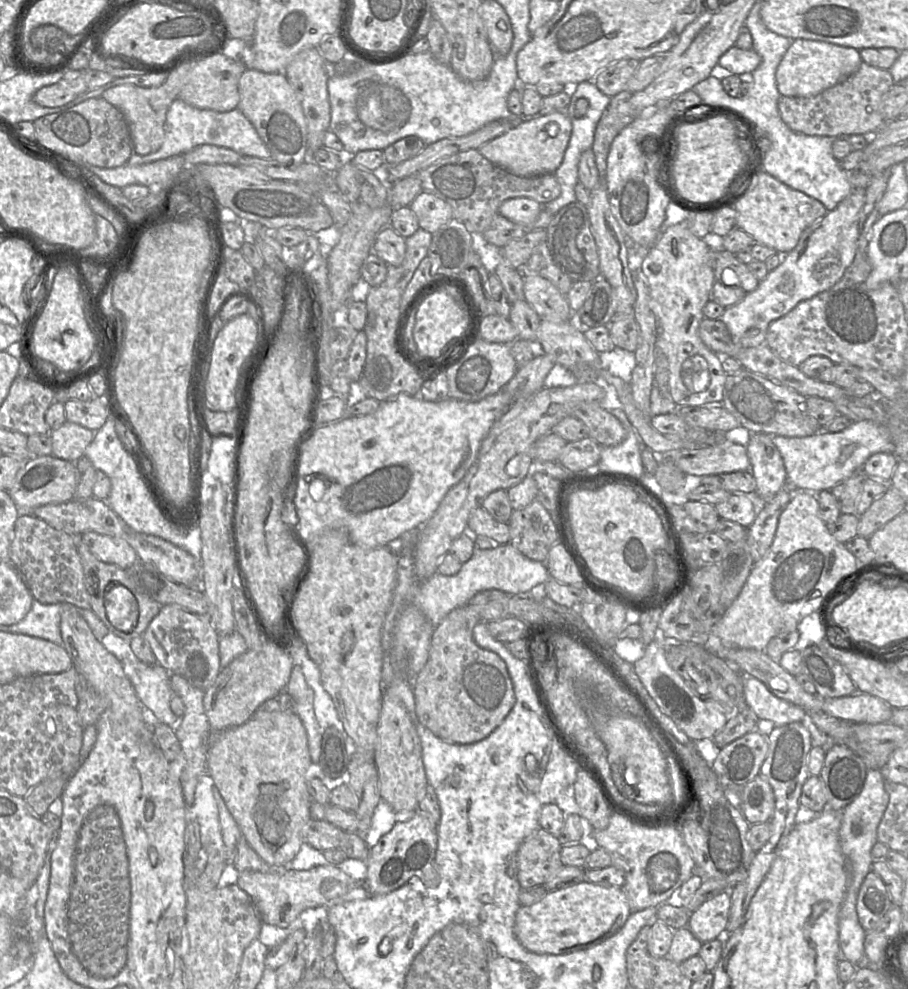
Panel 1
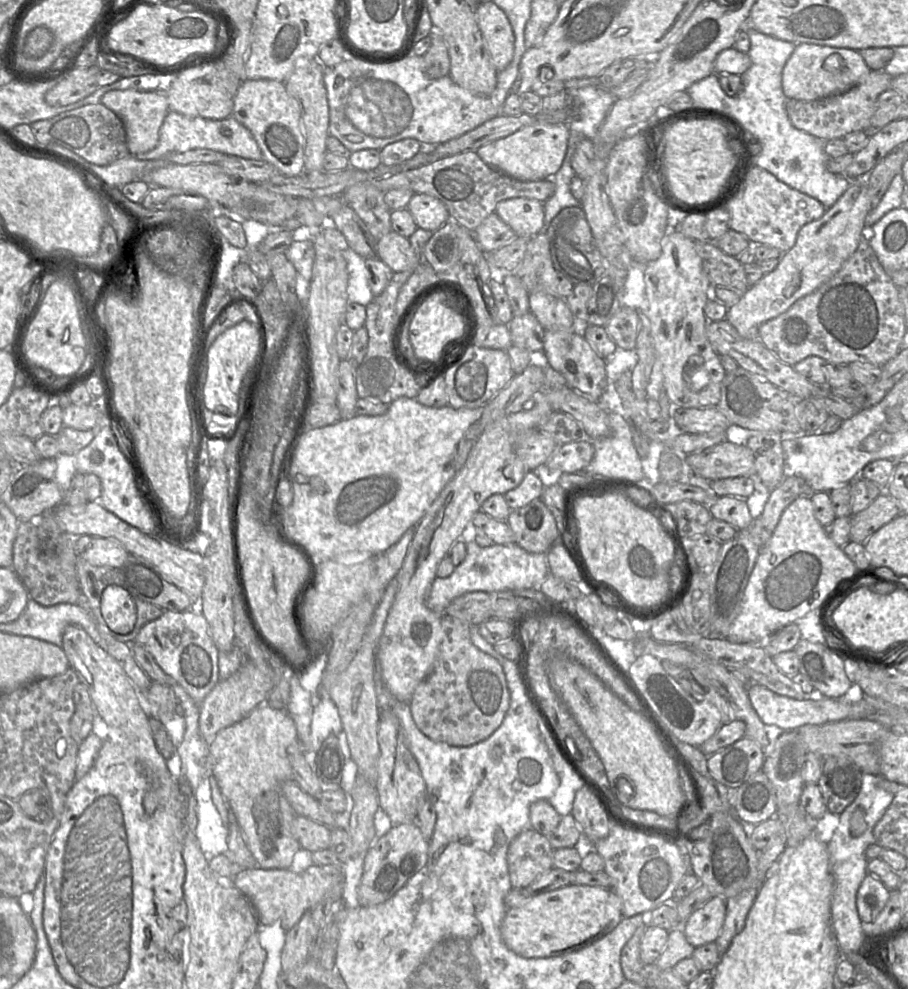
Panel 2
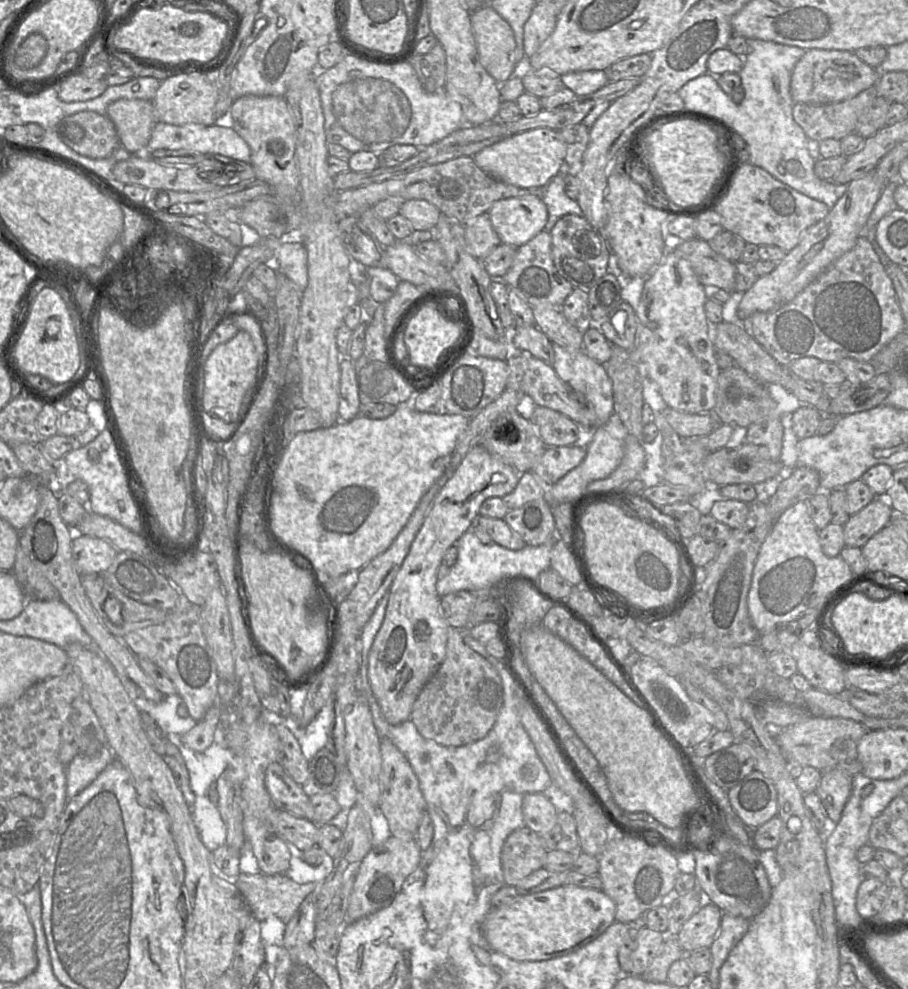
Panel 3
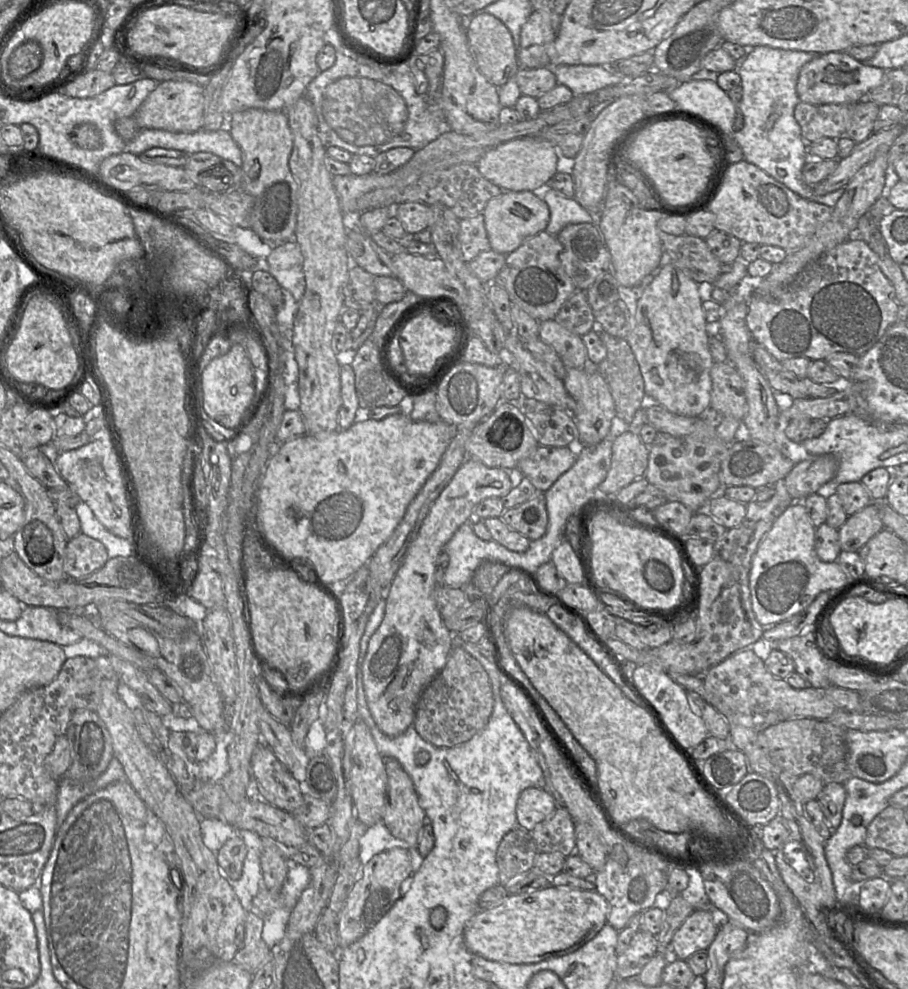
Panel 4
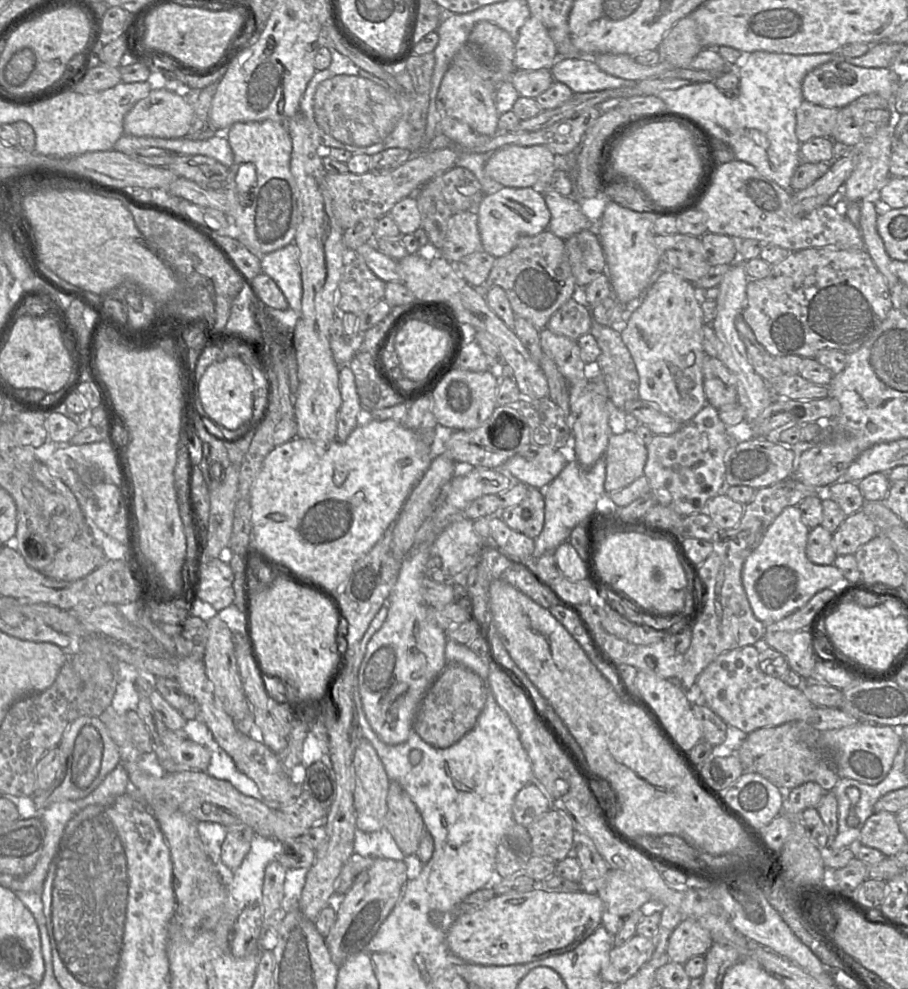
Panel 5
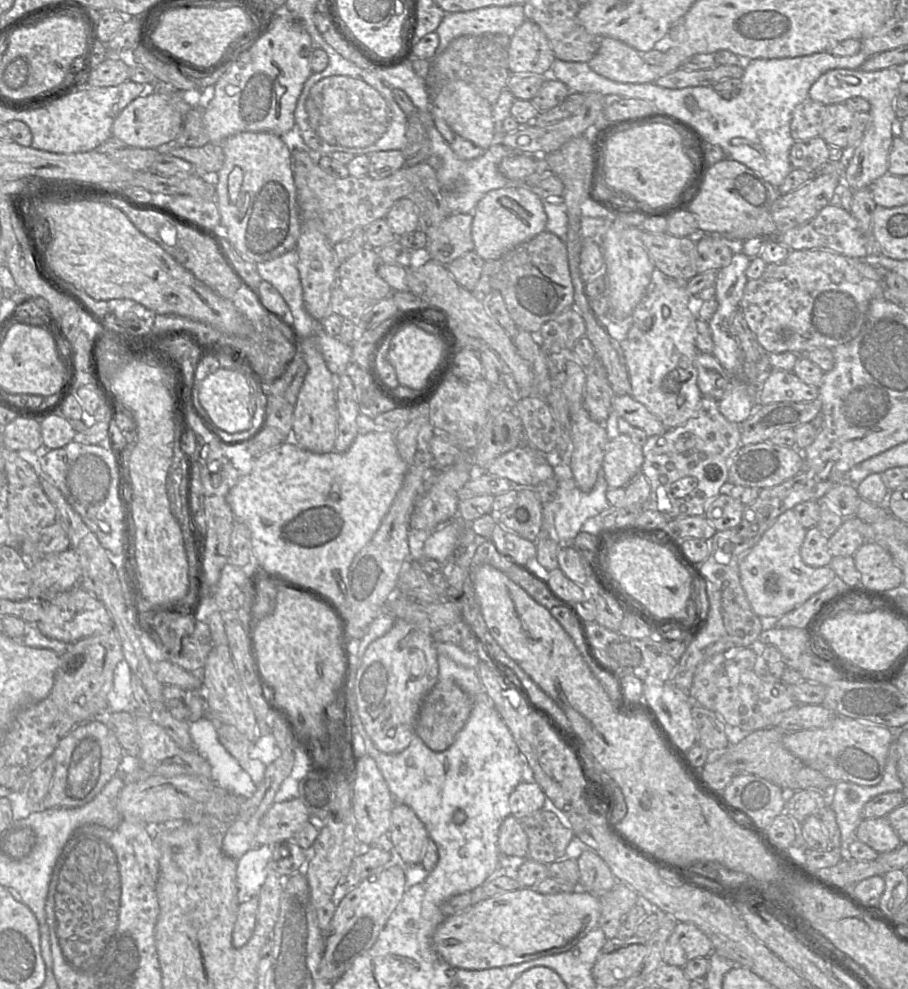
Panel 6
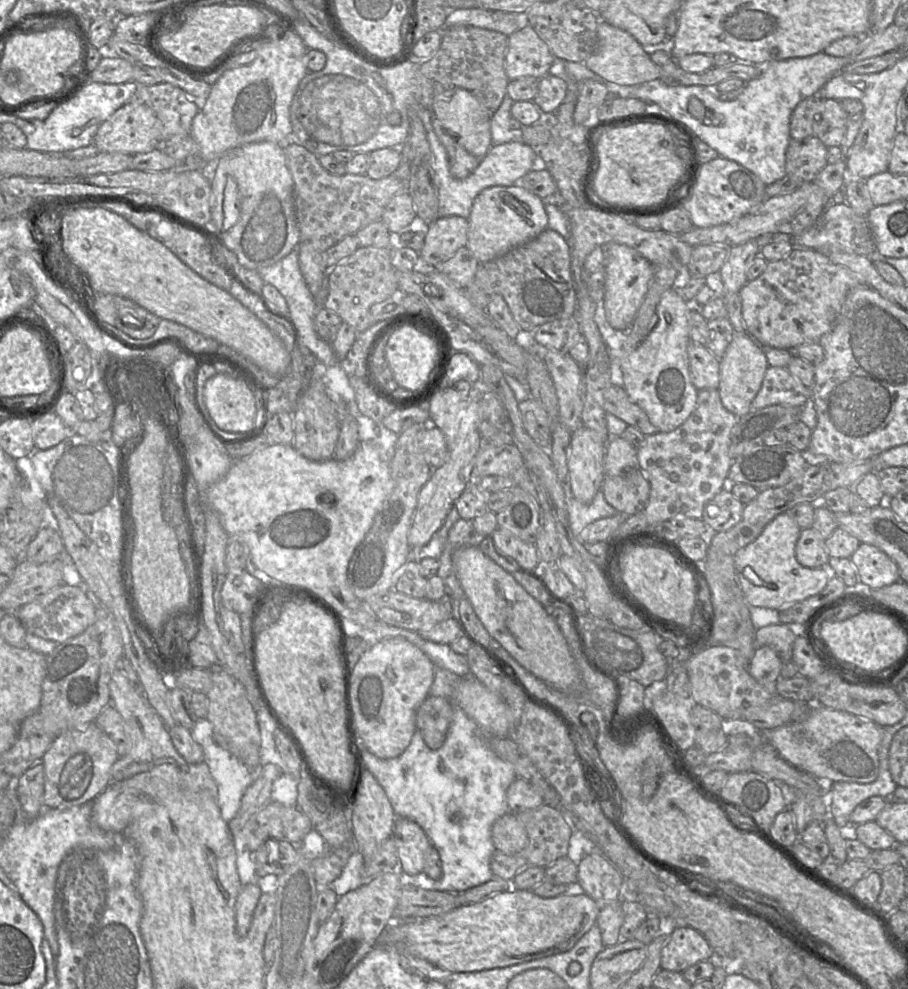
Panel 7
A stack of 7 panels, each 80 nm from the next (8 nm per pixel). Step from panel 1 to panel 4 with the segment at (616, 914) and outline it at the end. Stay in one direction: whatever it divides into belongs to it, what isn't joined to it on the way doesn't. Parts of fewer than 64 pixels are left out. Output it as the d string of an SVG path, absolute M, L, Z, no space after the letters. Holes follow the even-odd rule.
M548 886L531 893L509 895L499 905L477 911L466 924L464 942L469 951L487 960L510 964L537 963L576 951L607 923L609 904L596 890Z

